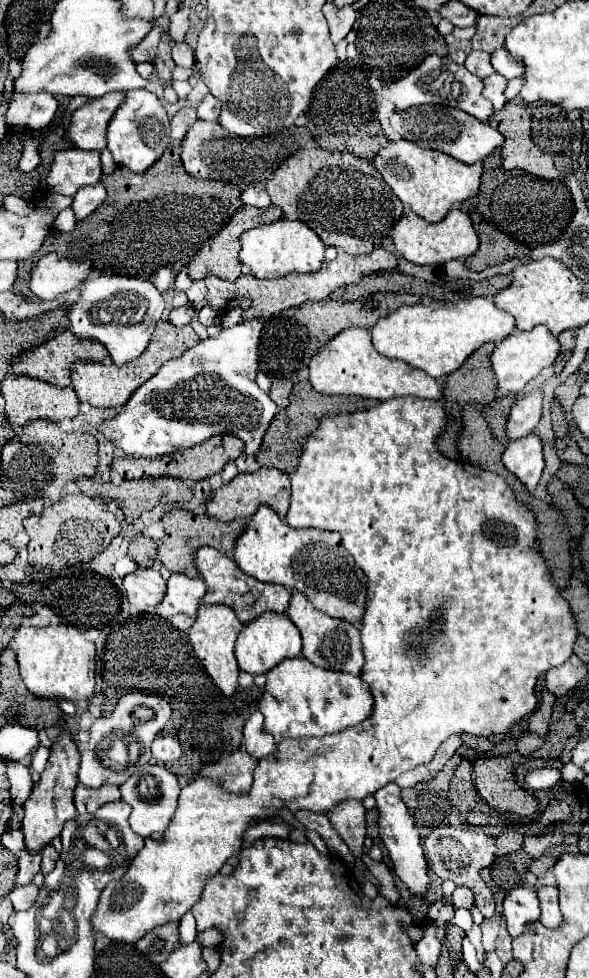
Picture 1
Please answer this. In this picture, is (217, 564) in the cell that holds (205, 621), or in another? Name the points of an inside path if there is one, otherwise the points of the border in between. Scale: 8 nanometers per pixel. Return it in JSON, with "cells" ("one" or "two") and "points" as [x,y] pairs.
{"cells":"two","points":[[202,604],[223,604],[224,606],[231,607],[237,614],[239,621],[244,623],[244,625]]}

